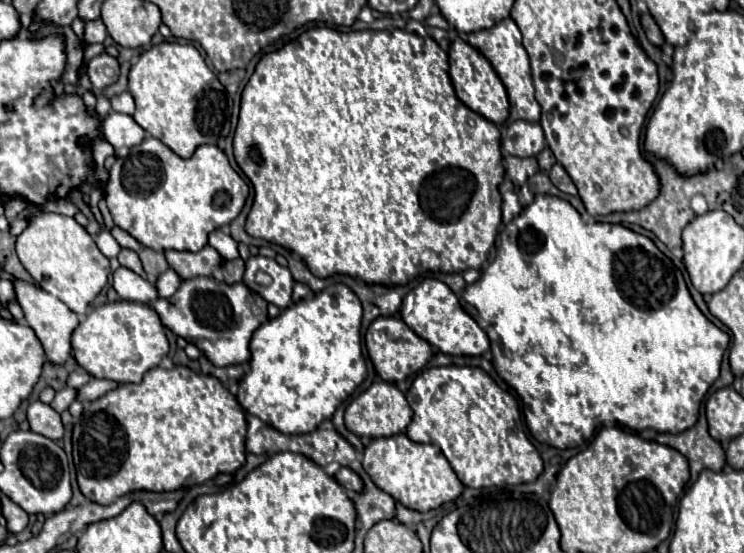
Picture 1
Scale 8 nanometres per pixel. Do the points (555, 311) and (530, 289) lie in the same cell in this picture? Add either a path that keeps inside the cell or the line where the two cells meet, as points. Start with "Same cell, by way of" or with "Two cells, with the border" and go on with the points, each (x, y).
Same cell, by way of (545, 305), (531, 299)

